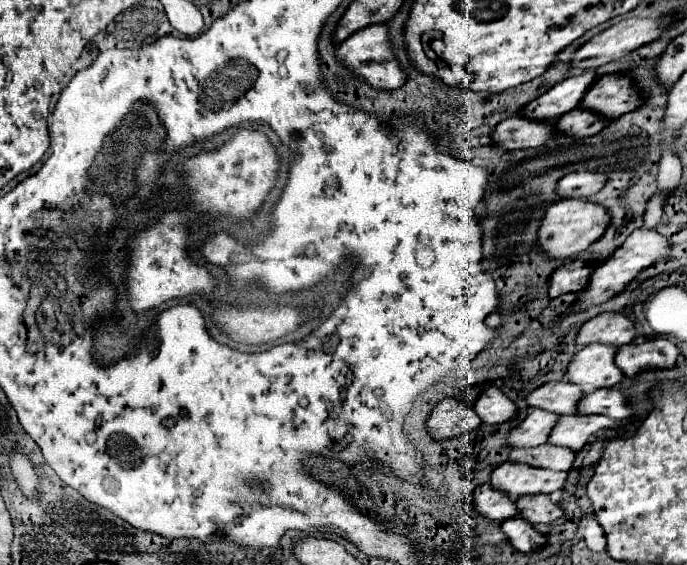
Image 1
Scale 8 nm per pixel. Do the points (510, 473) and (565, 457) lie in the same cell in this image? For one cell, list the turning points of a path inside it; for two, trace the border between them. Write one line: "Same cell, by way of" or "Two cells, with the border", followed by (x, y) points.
Two cells, with the border (508, 461), (517, 464), (528, 464), (529, 466), (534, 466), (537, 468), (547, 470), (568, 471)

